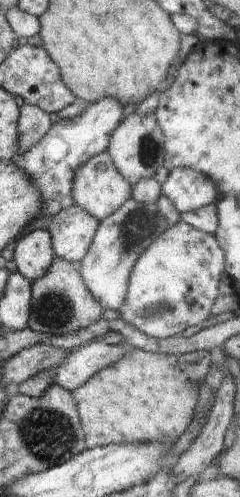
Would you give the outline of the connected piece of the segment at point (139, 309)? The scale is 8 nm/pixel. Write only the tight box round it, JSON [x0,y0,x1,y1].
[118,220,224,341]

